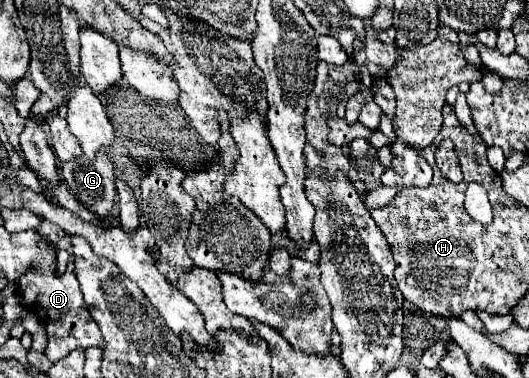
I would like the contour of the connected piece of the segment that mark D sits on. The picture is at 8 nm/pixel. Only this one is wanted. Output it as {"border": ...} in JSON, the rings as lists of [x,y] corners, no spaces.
{"border":[[[43,222],[37,228],[37,232],[41,234],[41,240],[43,240],[43,244],[41,244],[43,254],[33,262],[33,268],[31,268],[33,274],[25,274],[25,278],[21,278],[21,282],[17,282],[17,286],[19,286],[19,296],[23,300],[25,310],[39,316],[39,320],[45,324],[45,330],[47,330],[45,356],[49,360],[57,360],[75,348],[89,348],[89,346],[101,348],[99,326],[91,320],[91,314],[83,302],[83,294],[81,294],[77,278],[75,278],[75,272],[71,268],[67,268],[63,276],[59,276],[59,278],[53,276],[56,261],[55,248],[71,252],[71,242],[69,242],[71,238],[63,230],[57,230],[57,226],[53,226],[53,222]]]}

